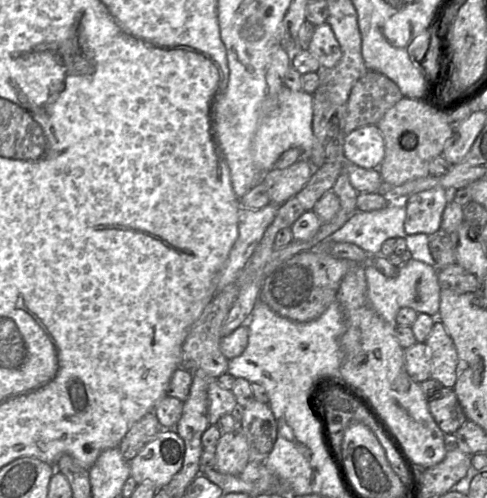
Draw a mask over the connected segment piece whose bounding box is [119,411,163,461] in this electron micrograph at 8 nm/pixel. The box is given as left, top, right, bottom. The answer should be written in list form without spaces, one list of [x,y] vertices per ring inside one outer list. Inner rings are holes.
[[[154,412],[146,413],[131,426],[119,445],[124,459],[131,461],[161,430],[163,430],[163,427]]]

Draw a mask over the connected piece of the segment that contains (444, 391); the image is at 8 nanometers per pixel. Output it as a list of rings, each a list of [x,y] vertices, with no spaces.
[[[442,387],[428,399],[428,407],[435,422],[446,436],[452,436],[467,421],[453,388]]]

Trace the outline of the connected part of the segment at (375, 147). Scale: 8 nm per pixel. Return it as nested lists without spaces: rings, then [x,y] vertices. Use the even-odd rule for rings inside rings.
[[[376,125],[359,127],[344,137],[347,162],[365,169],[377,169],[385,156],[385,143]]]

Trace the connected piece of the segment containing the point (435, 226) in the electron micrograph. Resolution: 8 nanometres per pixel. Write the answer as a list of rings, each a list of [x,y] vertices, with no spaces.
[[[441,187],[414,193],[404,201],[406,217],[404,222],[407,234],[427,234],[434,236],[439,233],[442,215],[450,200],[452,191]]]

